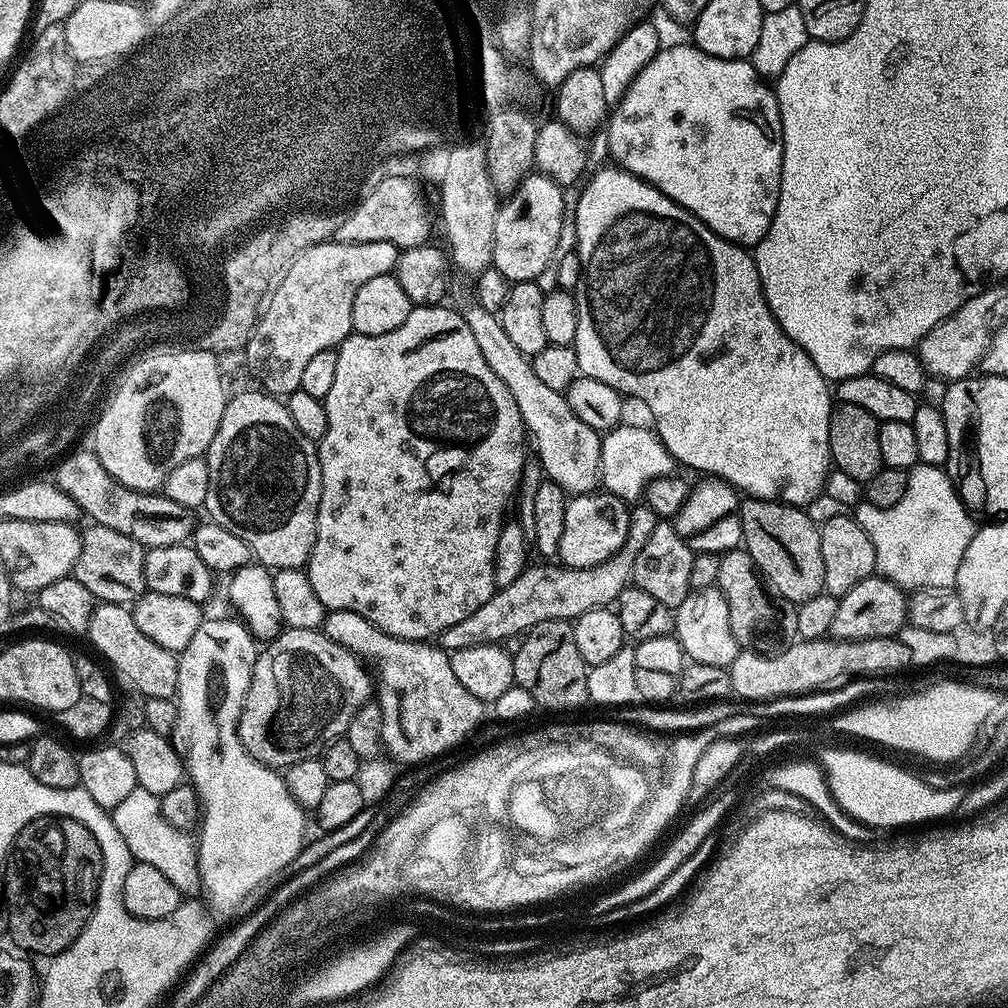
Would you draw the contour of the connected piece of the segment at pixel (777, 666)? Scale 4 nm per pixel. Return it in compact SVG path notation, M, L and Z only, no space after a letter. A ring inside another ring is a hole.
M896 636L886 638L870 638L869 640L838 640L825 638L823 640L800 640L789 646L785 652L777 656L759 656L752 650L741 650L734 662L728 667L733 693L741 696L744 702L763 702L774 700L778 696L803 696L815 693L816 688L824 688L827 684L836 684L839 680L848 680L851 676L876 676L879 672L900 672L912 664L910 650Z

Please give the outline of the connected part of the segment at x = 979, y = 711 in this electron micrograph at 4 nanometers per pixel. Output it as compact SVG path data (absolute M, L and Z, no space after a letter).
M946 680L943 682L933 682L925 692L912 692L909 696L896 696L893 700L876 700L873 704L864 704L861 708L852 708L849 711L844 710L839 713L842 718L842 734L845 737L857 736L860 740L869 740L872 744L881 744L884 748L897 748L900 752L917 752L920 756L925 756L928 760L937 760L940 764L948 764L951 760L961 760L963 761L966 757L966 750L968 749L969 741L973 740L971 733L977 732L976 726L980 724L980 720L984 716L988 716L989 709L996 705L997 699L994 698L991 687L980 687L978 685L961 684L957 683L955 680Z

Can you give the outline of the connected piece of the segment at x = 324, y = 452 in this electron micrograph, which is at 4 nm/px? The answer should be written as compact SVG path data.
M440 304L413 307L406 322L402 322L398 330L373 336L353 334L335 349L338 367L330 386L330 394L326 394L323 401L328 425L326 434L318 441L320 501L316 541L306 565L310 586L314 586L314 594L318 594L318 602L322 602L325 610L350 610L354 614L362 614L366 622L378 626L378 630L394 638L425 642L439 637L450 626L462 622L462 618L470 618L470 614L474 614L474 610L478 610L478 606L482 606L482 602L489 600L496 591L494 550L498 546L500 527L506 523L504 511L517 495L526 459L526 429L518 410L518 402L514 402L502 378L498 378L498 374L494 374L494 370L486 366L486 358L482 358L482 350L478 350L474 330L466 326L455 307L444 307Z

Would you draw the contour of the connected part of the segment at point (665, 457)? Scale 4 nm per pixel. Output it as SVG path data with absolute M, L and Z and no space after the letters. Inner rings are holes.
M620 424L613 429L609 429L601 437L599 466L598 478L603 489L614 493L615 496L622 497L625 502L634 502L643 495L645 488L649 487L654 481L662 477L669 477L673 473L671 471L675 470L676 463L653 429Z

